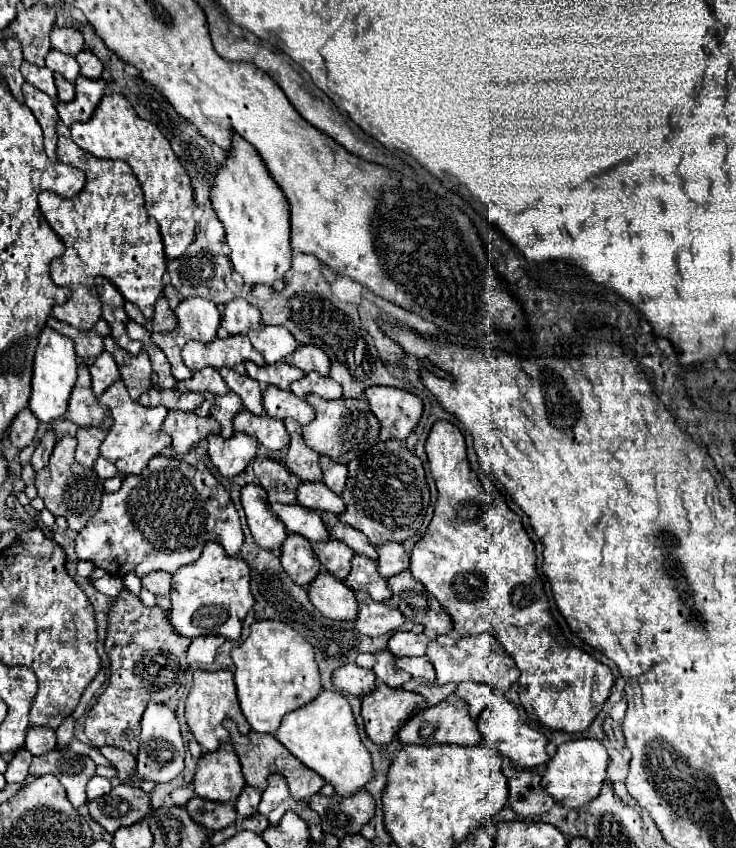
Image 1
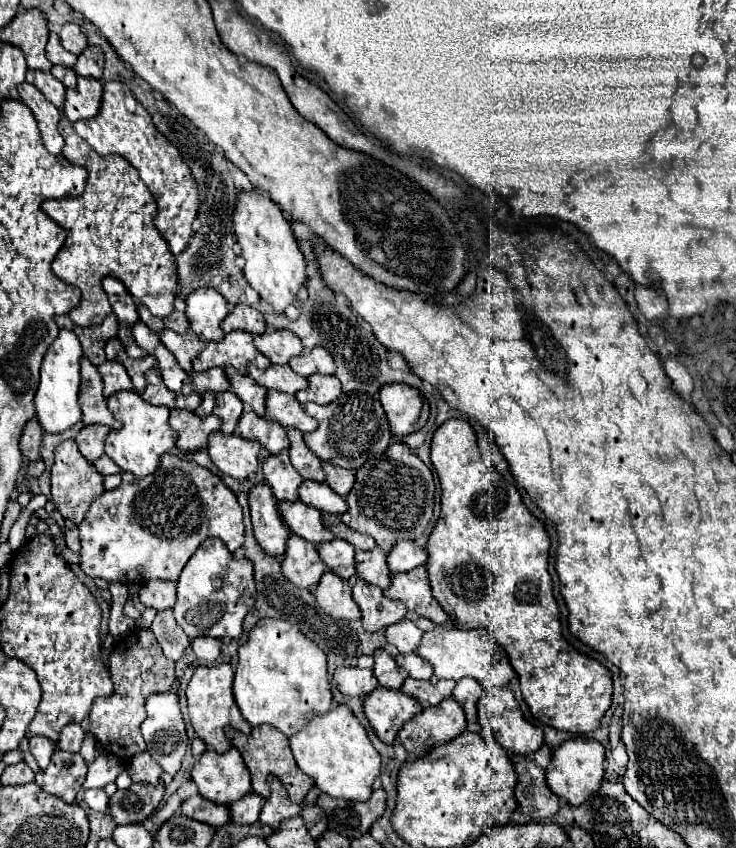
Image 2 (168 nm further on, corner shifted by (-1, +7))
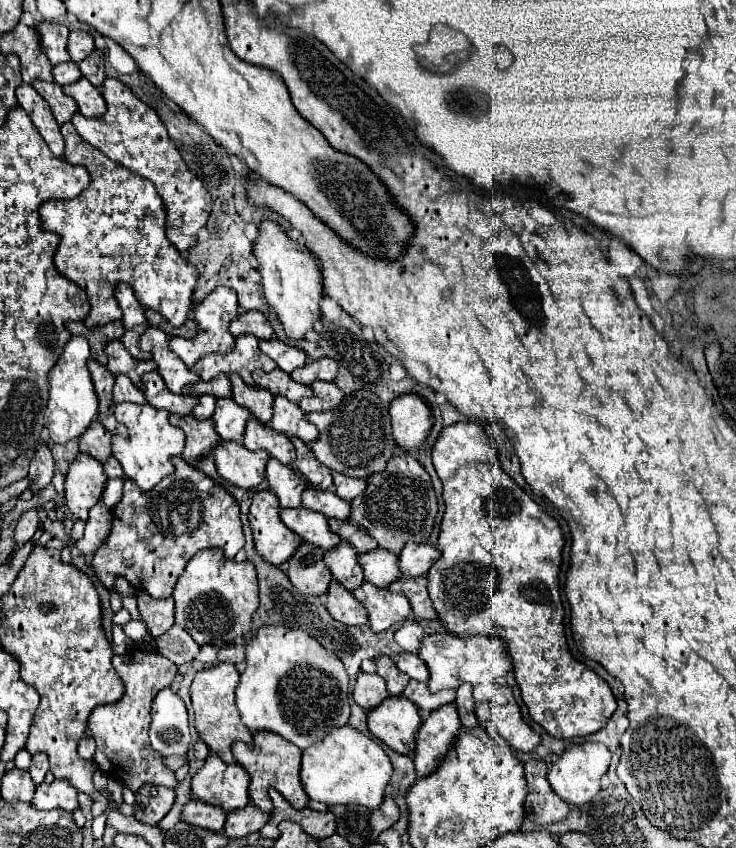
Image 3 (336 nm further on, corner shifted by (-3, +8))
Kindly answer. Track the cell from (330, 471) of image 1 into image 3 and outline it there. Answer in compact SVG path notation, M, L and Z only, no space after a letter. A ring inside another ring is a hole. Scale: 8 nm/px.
M333 474L333 486L335 486L337 496L351 502L355 496L365 492L367 482L361 480L361 478L347 478L345 474Z

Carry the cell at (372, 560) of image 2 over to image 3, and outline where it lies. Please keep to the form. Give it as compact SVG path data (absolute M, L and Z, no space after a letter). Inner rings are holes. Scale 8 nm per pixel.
M375 548L371 552L359 554L357 560L365 572L365 580L379 588L387 588L391 582L399 578L399 566L397 566L399 558L389 550Z

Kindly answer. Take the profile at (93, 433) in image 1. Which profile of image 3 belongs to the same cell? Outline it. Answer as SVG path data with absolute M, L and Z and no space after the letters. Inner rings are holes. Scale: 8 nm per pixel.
M97 420L91 422L87 432L79 438L79 450L91 454L99 462L105 462L111 456L111 432Z

